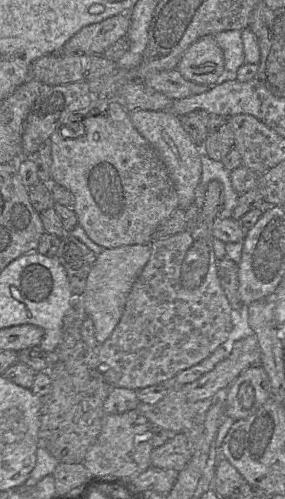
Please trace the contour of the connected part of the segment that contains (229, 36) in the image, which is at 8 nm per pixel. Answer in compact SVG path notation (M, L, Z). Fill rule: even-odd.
M226 30L214 34L214 38L223 51L224 71L220 81L236 78L237 70L244 64L242 30Z

